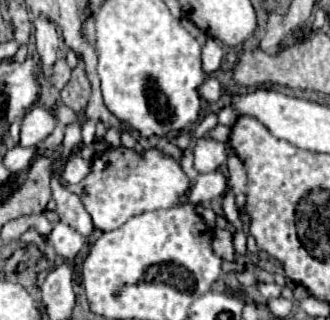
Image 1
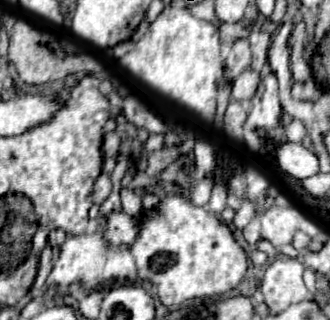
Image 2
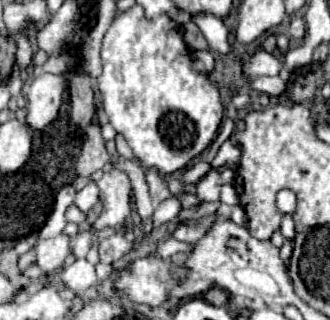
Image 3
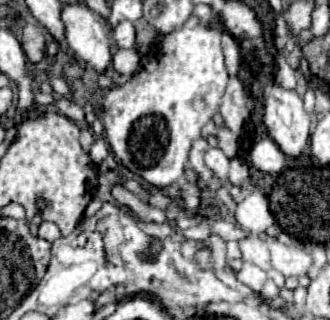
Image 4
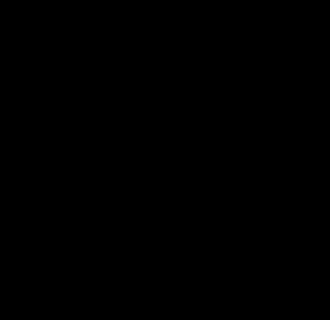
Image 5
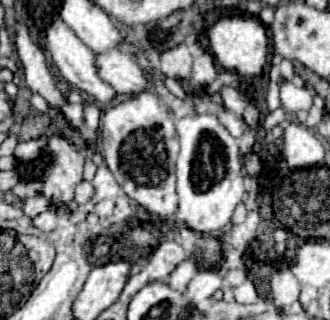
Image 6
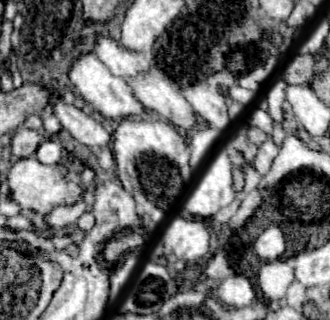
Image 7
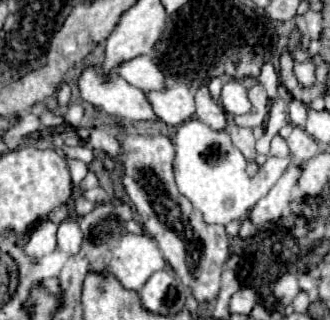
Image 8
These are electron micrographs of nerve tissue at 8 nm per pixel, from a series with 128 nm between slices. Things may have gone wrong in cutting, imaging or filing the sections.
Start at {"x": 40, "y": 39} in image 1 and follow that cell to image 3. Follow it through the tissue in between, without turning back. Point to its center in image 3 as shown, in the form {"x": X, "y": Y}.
{"x": 43, "y": 99}

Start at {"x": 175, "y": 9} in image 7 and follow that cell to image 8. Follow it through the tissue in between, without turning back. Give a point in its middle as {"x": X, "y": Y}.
{"x": 140, "y": 28}

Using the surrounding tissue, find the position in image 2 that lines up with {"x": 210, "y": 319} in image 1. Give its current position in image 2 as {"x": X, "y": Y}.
{"x": 126, "y": 308}

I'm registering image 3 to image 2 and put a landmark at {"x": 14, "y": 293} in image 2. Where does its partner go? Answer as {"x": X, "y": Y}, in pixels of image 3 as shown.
{"x": 321, "y": 303}

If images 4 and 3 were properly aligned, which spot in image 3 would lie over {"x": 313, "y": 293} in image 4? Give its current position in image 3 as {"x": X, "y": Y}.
{"x": 16, "y": 293}

